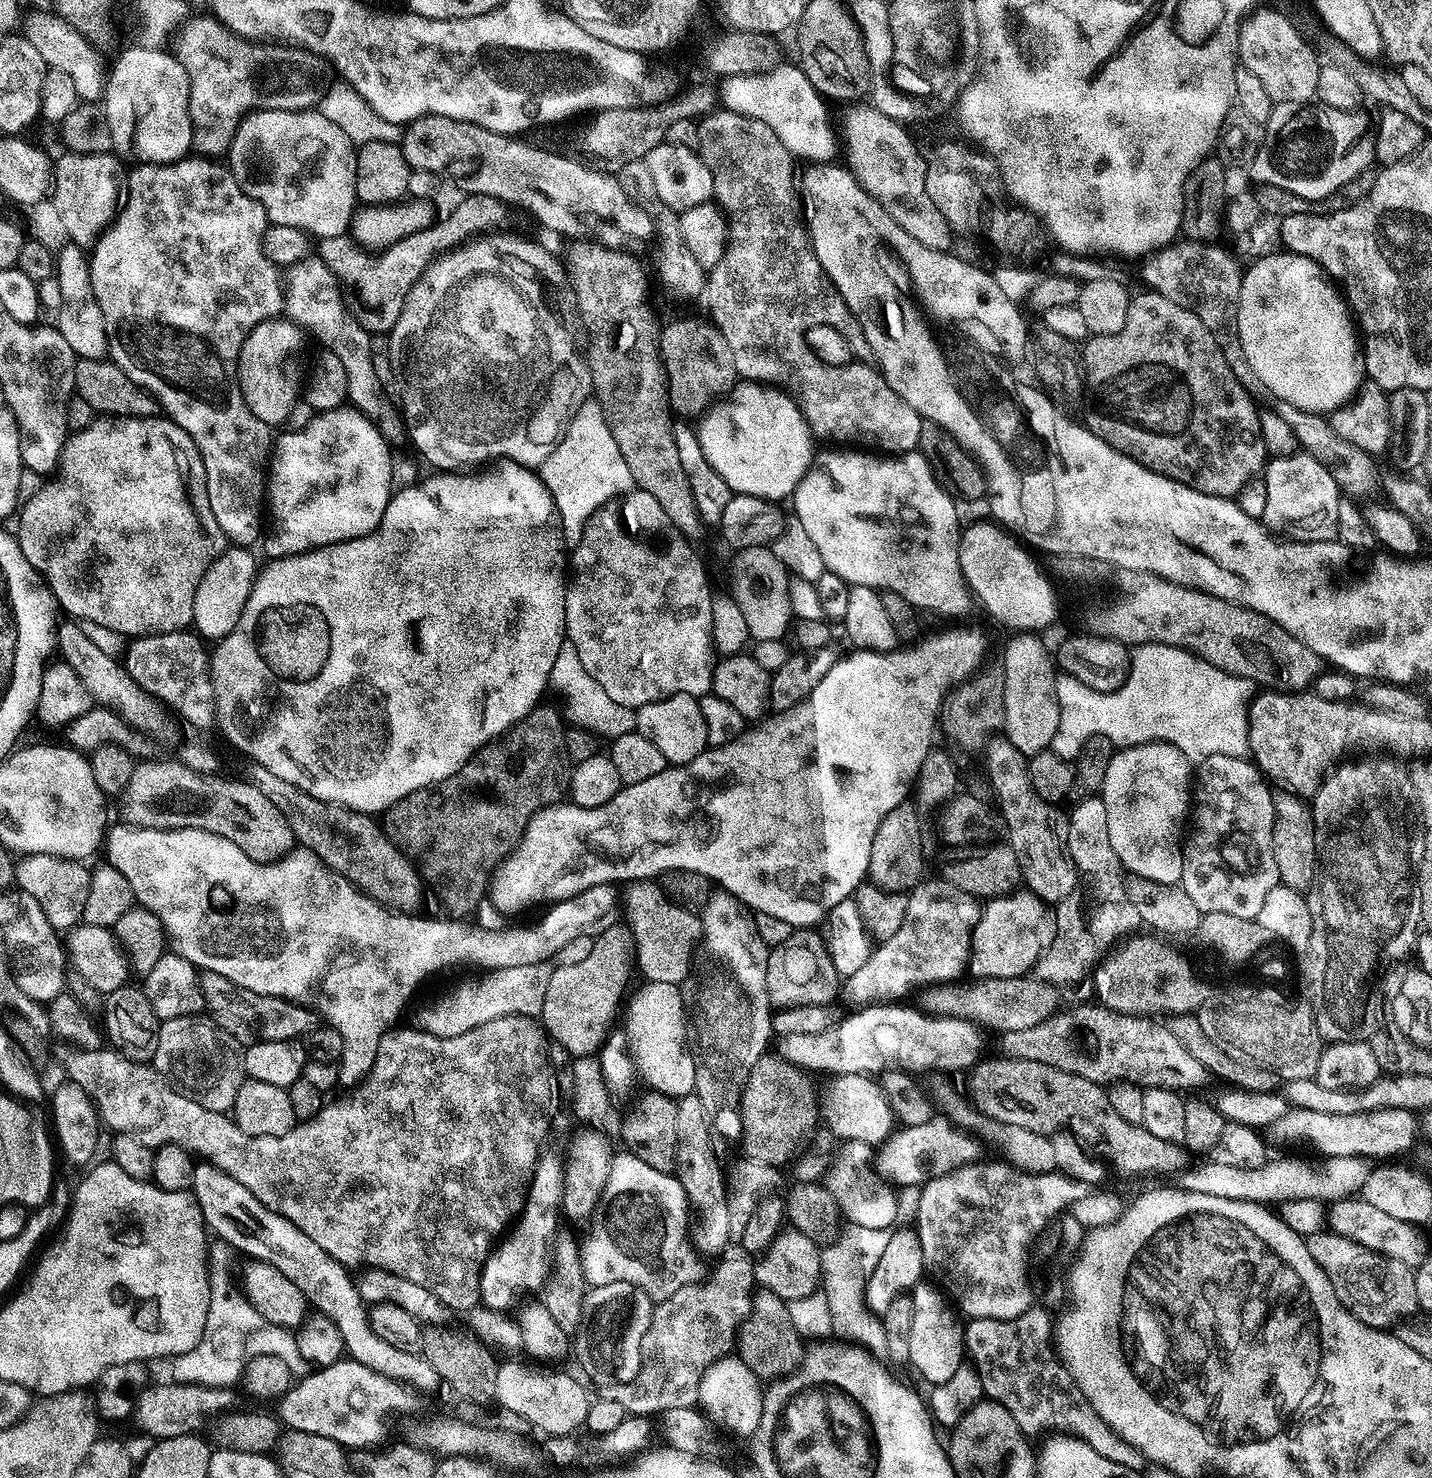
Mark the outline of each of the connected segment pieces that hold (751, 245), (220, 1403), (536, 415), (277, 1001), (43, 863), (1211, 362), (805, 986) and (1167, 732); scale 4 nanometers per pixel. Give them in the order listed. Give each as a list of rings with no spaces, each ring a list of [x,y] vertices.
[[[713,110],[699,121],[698,127],[698,151],[702,162],[710,170],[715,203],[728,222],[728,244],[724,247],[722,258],[718,258],[716,265],[707,273],[708,281],[705,284],[706,270],[696,261],[694,254],[690,254],[682,238],[678,213],[666,206],[662,198],[658,198],[647,159],[626,162],[626,166],[618,169],[622,190],[626,190],[652,220],[652,236],[656,242],[652,264],[656,267],[661,286],[680,300],[692,300],[704,292],[704,300],[708,303],[707,315],[719,328],[722,338],[726,338],[726,346],[730,346],[737,377],[787,392],[800,407],[813,437],[861,440],[864,443],[861,445],[871,446],[884,454],[917,451],[920,447],[922,417],[916,413],[914,406],[890,390],[888,383],[871,363],[828,365],[808,345],[804,316],[800,316],[800,296],[816,296],[816,284],[820,284],[820,273],[824,270],[809,239],[809,230],[802,215],[801,197],[796,197],[798,178],[796,182],[793,154],[778,140],[778,135],[770,130],[770,126],[758,118],[744,117],[727,110]]]
[[[153,1383],[136,1398],[134,1419],[136,1418],[136,1424],[141,1428],[139,1431],[149,1437],[165,1440],[171,1436],[195,1433],[199,1429],[196,1427],[207,1416],[210,1418],[215,1414],[223,1413],[232,1400],[231,1391],[228,1388],[208,1388],[204,1384],[167,1383]]]
[[[493,231],[491,234],[480,234],[475,238],[468,240],[467,242],[447,251],[442,256],[436,257],[432,261],[432,265],[424,271],[422,278],[418,278],[418,282],[410,290],[410,294],[406,298],[406,302],[402,306],[402,314],[398,314],[398,322],[392,328],[390,333],[390,340],[393,345],[396,344],[400,348],[404,348],[404,356],[408,361],[404,364],[404,372],[402,368],[402,384],[404,380],[404,416],[408,419],[408,436],[412,439],[412,444],[417,448],[418,451],[424,455],[424,460],[428,464],[433,464],[433,469],[436,470],[456,470],[461,466],[484,466],[489,462],[495,462],[498,460],[513,460],[519,464],[526,465],[527,468],[536,470],[539,469],[541,464],[546,458],[549,458],[552,449],[561,440],[561,436],[567,431],[575,415],[578,414],[578,410],[582,407],[583,403],[590,399],[593,395],[592,390],[592,375],[588,369],[585,357],[576,349],[576,344],[572,341],[572,332],[568,329],[566,321],[560,317],[560,312],[556,309],[556,304],[552,300],[548,300],[548,291],[551,288],[565,287],[566,284],[566,268],[563,263],[560,264],[543,248],[540,244],[535,244],[532,240],[527,240],[524,236],[515,236],[512,232],[496,232]]]
[[[201,971],[198,983],[200,999],[203,1007],[205,1009],[208,1007],[207,1015],[211,1023],[215,1024],[225,1037],[231,1038],[237,1045],[247,1046],[258,1042],[282,1042],[283,1040],[292,1042],[295,1041],[295,1036],[296,1039],[303,1037],[305,1032],[317,1027],[317,1013],[303,1005],[293,1004],[292,1001],[282,998],[254,994],[222,978],[222,974]]]
[[[50,854],[21,855],[15,861],[14,884],[19,891],[30,894],[38,906],[42,906],[42,914],[52,928],[71,930],[84,918],[86,894],[90,886],[90,872],[84,867],[79,860],[67,860]]]
[[[1143,290],[1131,297],[1128,301],[1128,313],[1126,320],[1116,332],[1102,334],[1101,336],[1089,335],[1082,348],[1082,371],[1084,373],[1084,387],[1086,389],[1086,408],[1092,413],[1086,419],[1087,428],[1098,438],[1102,438],[1114,450],[1122,455],[1129,456],[1138,461],[1142,466],[1150,470],[1160,472],[1163,476],[1169,476],[1171,480],[1182,482],[1202,494],[1214,494],[1215,496],[1235,497],[1240,489],[1249,480],[1254,472],[1259,473],[1266,464],[1264,443],[1260,437],[1261,413],[1256,412],[1257,401],[1243,388],[1242,383],[1234,376],[1230,366],[1227,365],[1223,352],[1215,341],[1215,335],[1196,316],[1193,309],[1178,301],[1164,297],[1160,292]]]
[[[793,930],[790,938],[771,949],[766,962],[768,1003],[777,1009],[832,1004],[842,988],[842,977],[834,970],[824,937],[816,930]]]
[[[1148,643],[1135,645],[1129,655],[1129,670],[1128,676],[1120,685],[1119,689],[1112,689],[1112,700],[1108,700],[1108,704],[1104,704],[1104,712],[1100,712],[1100,716],[1084,716],[1084,724],[1076,724],[1076,728],[1072,728],[1072,724],[1068,724],[1068,708],[1064,708],[1064,728],[1060,732],[1064,732],[1064,736],[1060,736],[1060,740],[1051,740],[1051,751],[1058,754],[1063,760],[1072,762],[1080,753],[1081,747],[1091,736],[1104,736],[1115,747],[1132,747],[1136,744],[1145,744],[1161,742],[1175,746],[1176,749],[1183,752],[1184,756],[1190,762],[1199,762],[1206,757],[1214,754],[1223,754],[1226,757],[1247,757],[1248,751],[1248,705],[1254,696],[1254,685],[1251,680],[1242,678],[1241,676],[1232,676],[1229,672],[1223,672],[1215,668],[1210,662],[1205,659],[1198,658],[1192,652],[1186,651],[1184,648],[1166,646],[1162,643]]]

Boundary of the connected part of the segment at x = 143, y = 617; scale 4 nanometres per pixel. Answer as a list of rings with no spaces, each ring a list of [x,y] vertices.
[[[167,415],[154,416],[114,416],[111,418],[97,418],[89,428],[83,432],[72,432],[64,441],[64,453],[60,455],[58,471],[45,488],[40,488],[32,497],[23,501],[19,509],[20,532],[18,539],[24,556],[33,564],[36,571],[44,577],[48,588],[56,596],[56,603],[72,616],[78,616],[81,621],[89,620],[101,626],[109,627],[125,638],[139,638],[141,636],[157,636],[167,632],[183,632],[193,623],[198,612],[198,600],[190,600],[180,608],[178,600],[170,600],[166,608],[160,608],[160,594],[116,594],[116,592],[197,592],[200,590],[202,574],[210,570],[210,566],[224,553],[226,541],[222,534],[222,526],[218,526],[218,518],[214,518],[214,510],[210,510],[210,494],[206,490],[206,466],[202,462],[202,454],[198,446],[194,446],[194,438],[182,430]]]

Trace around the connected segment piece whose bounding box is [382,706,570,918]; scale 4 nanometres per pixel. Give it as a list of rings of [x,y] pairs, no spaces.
[[[537,706],[533,708],[532,713],[526,718],[522,718],[513,728],[508,729],[503,736],[499,736],[496,740],[491,740],[489,744],[478,749],[472,757],[452,776],[448,776],[442,782],[432,784],[428,788],[422,790],[414,790],[406,798],[402,798],[397,804],[392,805],[382,816],[382,827],[384,833],[387,834],[396,847],[416,865],[416,871],[420,873],[423,883],[429,889],[436,891],[438,899],[444,903],[444,908],[449,917],[452,918],[468,918],[472,908],[476,908],[486,896],[486,887],[490,882],[490,873],[495,869],[496,865],[516,847],[517,841],[524,835],[524,830],[528,825],[528,819],[534,815],[539,808],[548,808],[552,804],[557,803],[565,795],[566,785],[569,783],[570,764],[564,761],[566,757],[566,724],[562,719],[561,713],[556,712],[552,708],[544,708],[545,706]]]

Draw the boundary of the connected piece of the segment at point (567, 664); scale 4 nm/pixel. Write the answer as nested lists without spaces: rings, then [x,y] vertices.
[[[565,642],[558,650],[558,658],[554,658],[554,670],[550,670],[548,688],[560,695],[560,700],[564,703],[563,719],[573,729],[584,734],[591,734],[593,737],[605,736],[605,741],[608,742],[633,731],[633,709],[614,702],[614,698],[610,698],[610,694],[606,694],[606,690],[602,690],[602,686],[598,686],[598,682],[594,682],[590,674],[586,674],[586,666],[582,666],[582,661],[578,659],[578,650],[574,650],[572,644]]]

